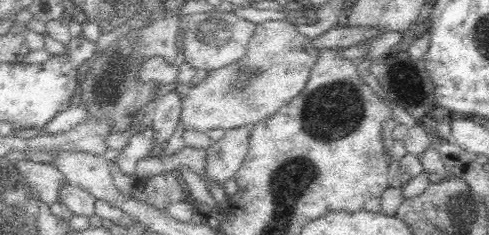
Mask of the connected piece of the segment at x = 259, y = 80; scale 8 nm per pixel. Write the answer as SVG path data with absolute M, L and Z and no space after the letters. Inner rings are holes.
M265 20L255 24L255 30L247 42L243 58L231 66L213 70L203 82L195 82L183 98L181 122L185 130L197 130L209 134L215 128L257 126L275 110L285 106L301 90L305 90L311 72L319 60L319 50L313 40L307 40L289 22ZM241 96L241 98L223 98Z

